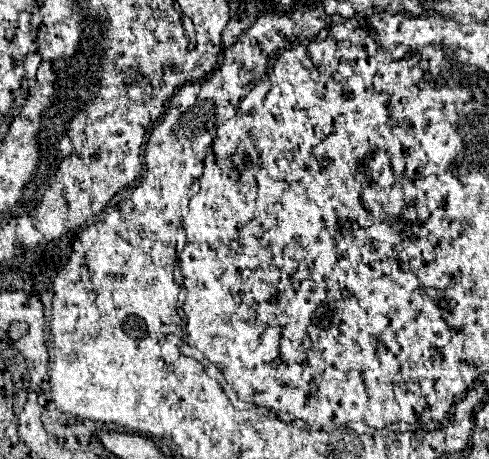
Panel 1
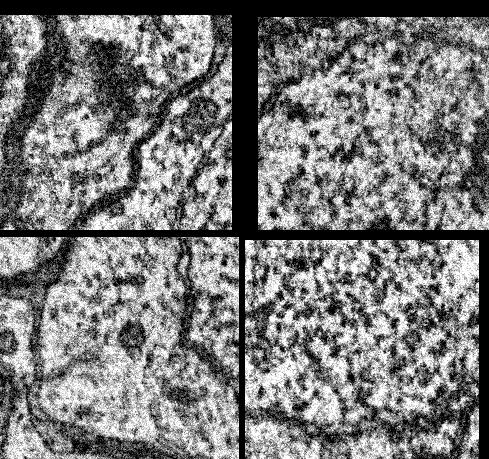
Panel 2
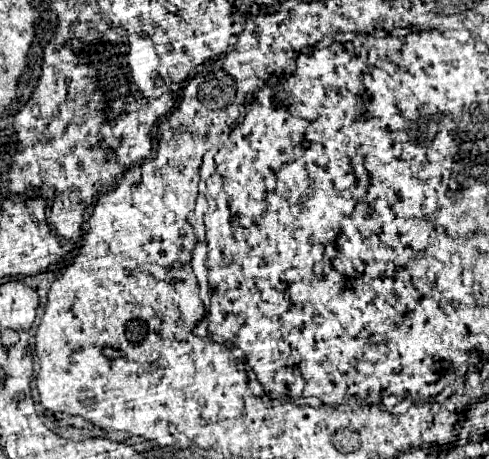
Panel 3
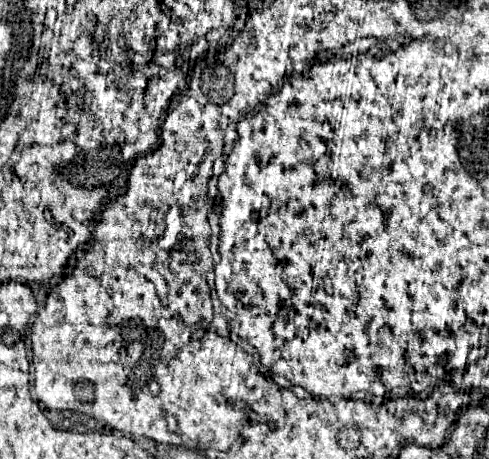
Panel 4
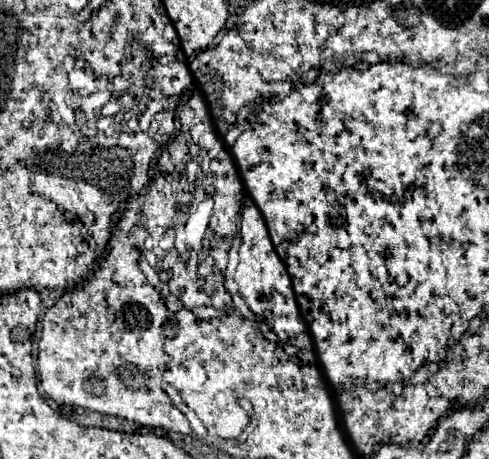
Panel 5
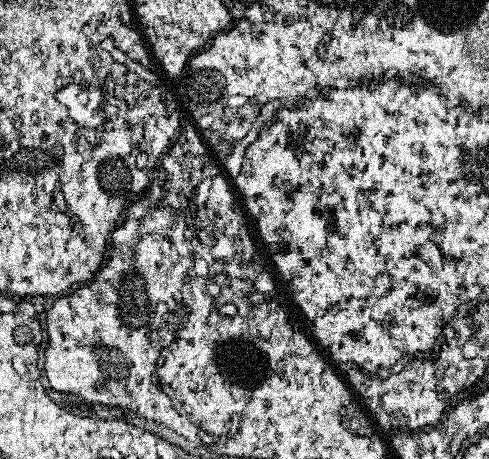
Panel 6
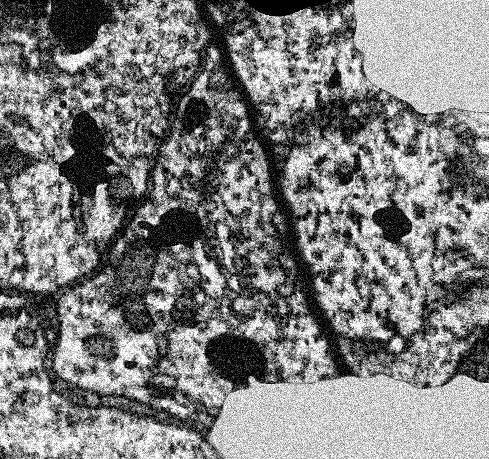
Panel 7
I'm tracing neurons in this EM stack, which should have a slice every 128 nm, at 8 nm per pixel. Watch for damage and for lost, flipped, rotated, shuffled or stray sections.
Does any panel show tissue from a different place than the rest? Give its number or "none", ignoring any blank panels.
none

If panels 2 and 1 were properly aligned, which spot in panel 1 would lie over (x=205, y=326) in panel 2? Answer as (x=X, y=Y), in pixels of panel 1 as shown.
(x=211, y=319)

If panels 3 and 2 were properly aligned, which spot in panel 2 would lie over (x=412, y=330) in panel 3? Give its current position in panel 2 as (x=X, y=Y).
(x=402, y=340)

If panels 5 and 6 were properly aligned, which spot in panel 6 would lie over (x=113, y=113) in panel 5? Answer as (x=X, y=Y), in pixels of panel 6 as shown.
(x=114, y=111)

